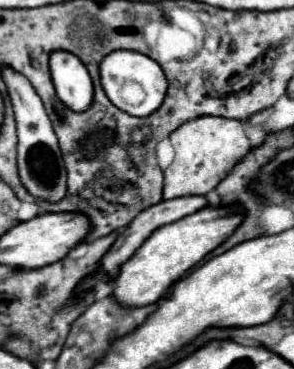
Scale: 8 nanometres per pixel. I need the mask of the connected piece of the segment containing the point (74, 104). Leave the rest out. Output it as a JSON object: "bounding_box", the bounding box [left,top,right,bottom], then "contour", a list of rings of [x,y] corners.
{"bounding_box":[50,51,94,111],"contour":[[[56,51],[50,57],[56,97],[72,111],[86,111],[94,99],[94,85],[86,65],[72,53]]]}

